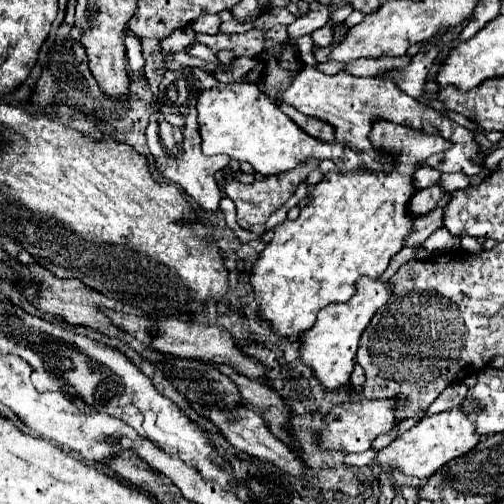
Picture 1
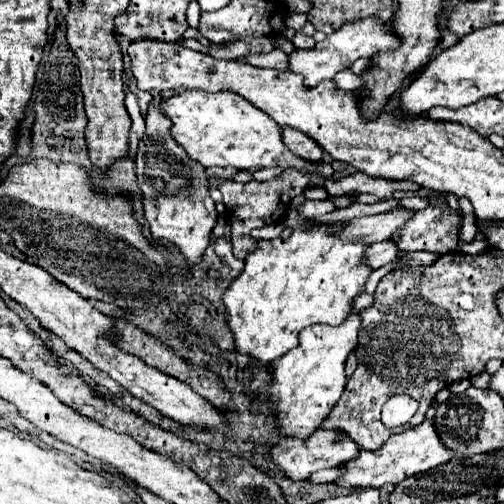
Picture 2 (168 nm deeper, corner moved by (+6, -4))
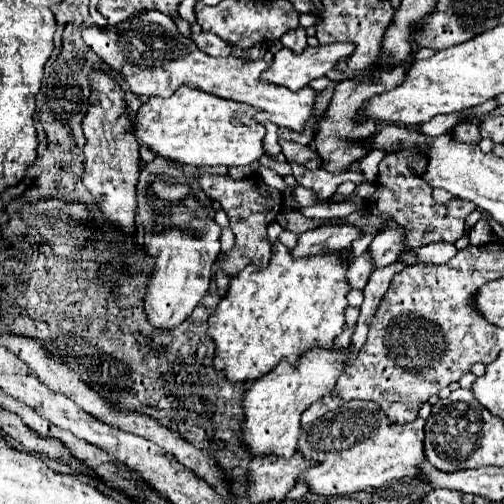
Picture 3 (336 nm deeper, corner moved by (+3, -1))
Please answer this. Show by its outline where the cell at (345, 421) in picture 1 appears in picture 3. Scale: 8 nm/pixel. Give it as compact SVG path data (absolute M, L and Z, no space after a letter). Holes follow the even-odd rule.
M295 452L291 458L281 458L275 454L255 456L249 462L251 502L283 500L287 492L295 486L299 474L303 474L313 464L315 462L307 460L301 452Z

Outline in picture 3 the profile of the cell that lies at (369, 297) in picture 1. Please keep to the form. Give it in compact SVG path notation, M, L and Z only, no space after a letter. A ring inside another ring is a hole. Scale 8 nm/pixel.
M311 348L297 358L297 364L291 366L287 360L281 360L269 374L253 380L249 390L245 392L245 444L253 456L275 452L277 456L291 456L297 450L301 438L301 414L325 394L329 394L339 374L343 372L347 362L345 348L331 350L331 348Z

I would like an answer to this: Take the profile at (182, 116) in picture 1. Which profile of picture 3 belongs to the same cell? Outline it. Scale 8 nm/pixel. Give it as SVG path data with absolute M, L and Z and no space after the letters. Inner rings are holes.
M155 154L153 162L143 164L137 198L141 220L139 240L157 260L145 296L145 310L155 328L169 330L179 326L205 296L213 276L213 264L221 252L221 226L213 220L213 202L199 186L197 176L187 174L181 162L161 154Z

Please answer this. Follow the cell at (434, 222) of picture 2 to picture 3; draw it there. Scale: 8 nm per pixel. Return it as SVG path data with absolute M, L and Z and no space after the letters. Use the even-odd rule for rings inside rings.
M401 226L381 230L369 246L369 252L375 256L377 268L395 262L399 254L405 250L405 240L407 240L407 230Z

